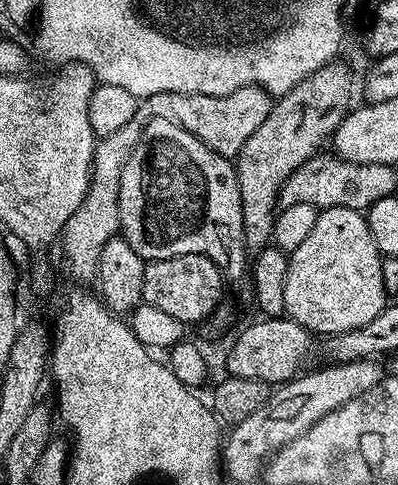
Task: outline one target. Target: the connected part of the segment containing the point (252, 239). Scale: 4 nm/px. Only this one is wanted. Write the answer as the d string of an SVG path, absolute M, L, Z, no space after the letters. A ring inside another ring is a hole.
M339 64L326 65L278 98L265 122L245 141L235 158L248 250L258 251L272 244L271 232L275 226L280 187L297 167L301 167L301 163L320 152L319 147L326 139L328 142L335 128L353 108L355 79L345 66Z

